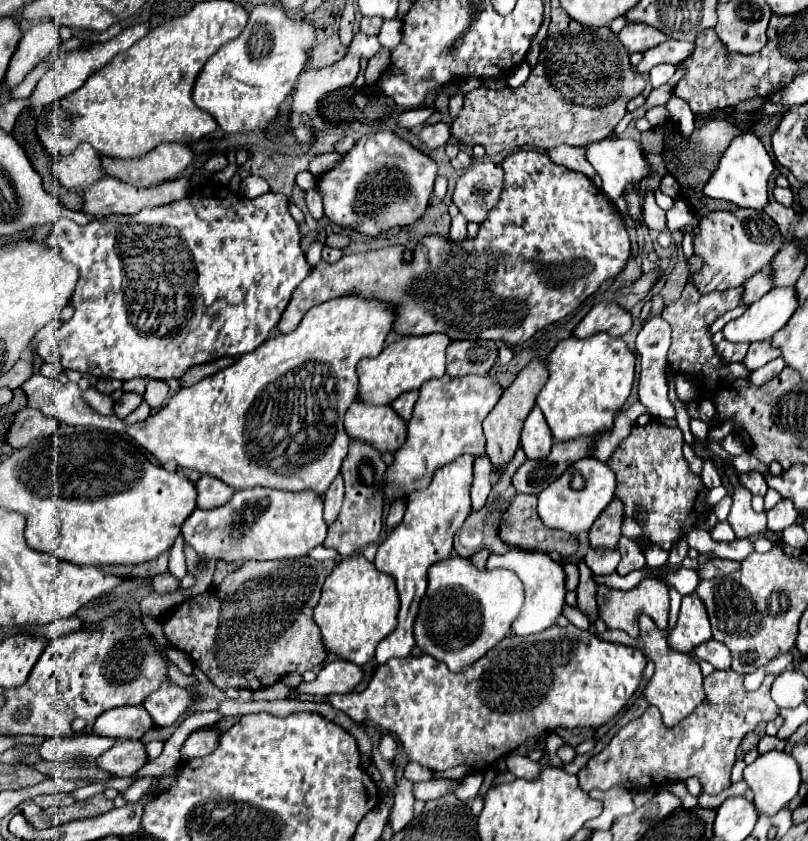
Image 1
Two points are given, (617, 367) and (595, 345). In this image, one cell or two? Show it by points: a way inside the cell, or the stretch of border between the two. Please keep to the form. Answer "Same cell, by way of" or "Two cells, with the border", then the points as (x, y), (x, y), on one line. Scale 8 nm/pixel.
Same cell, by way of (605, 357)

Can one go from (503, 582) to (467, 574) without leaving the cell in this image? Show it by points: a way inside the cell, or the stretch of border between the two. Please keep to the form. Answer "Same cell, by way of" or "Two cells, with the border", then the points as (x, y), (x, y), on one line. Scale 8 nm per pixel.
Same cell, by way of (477, 591)

